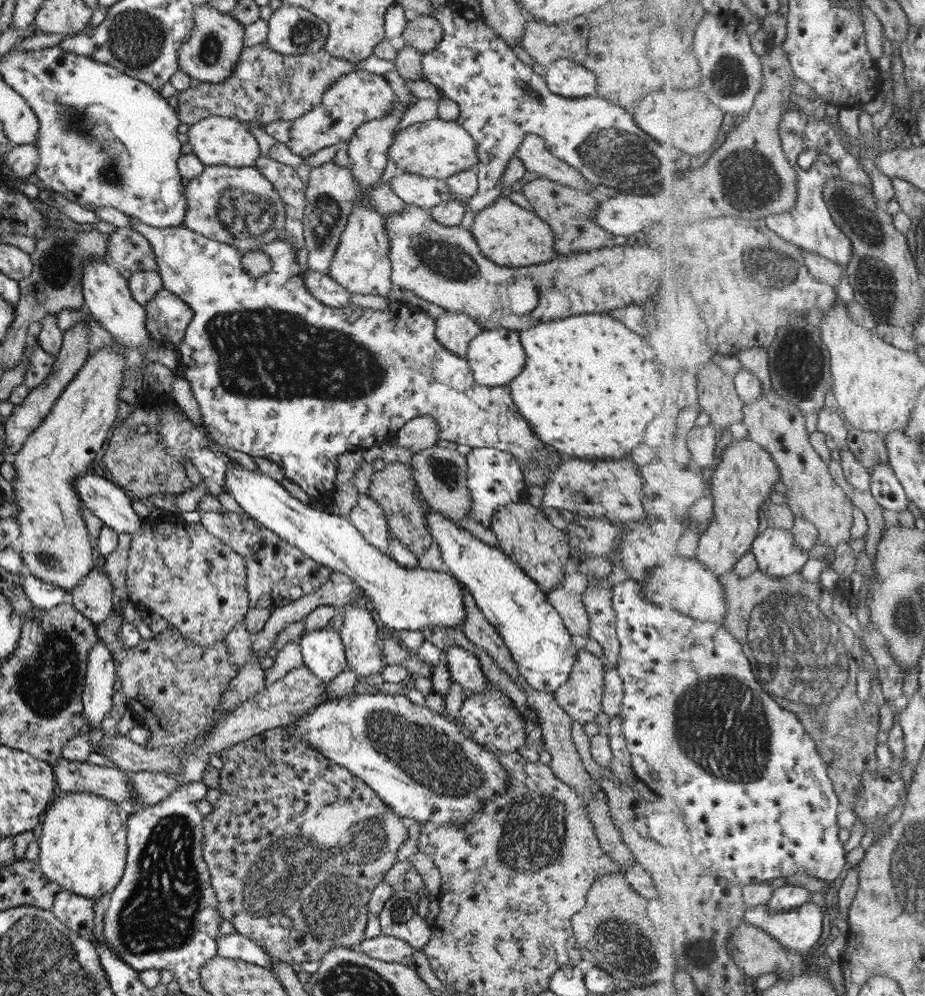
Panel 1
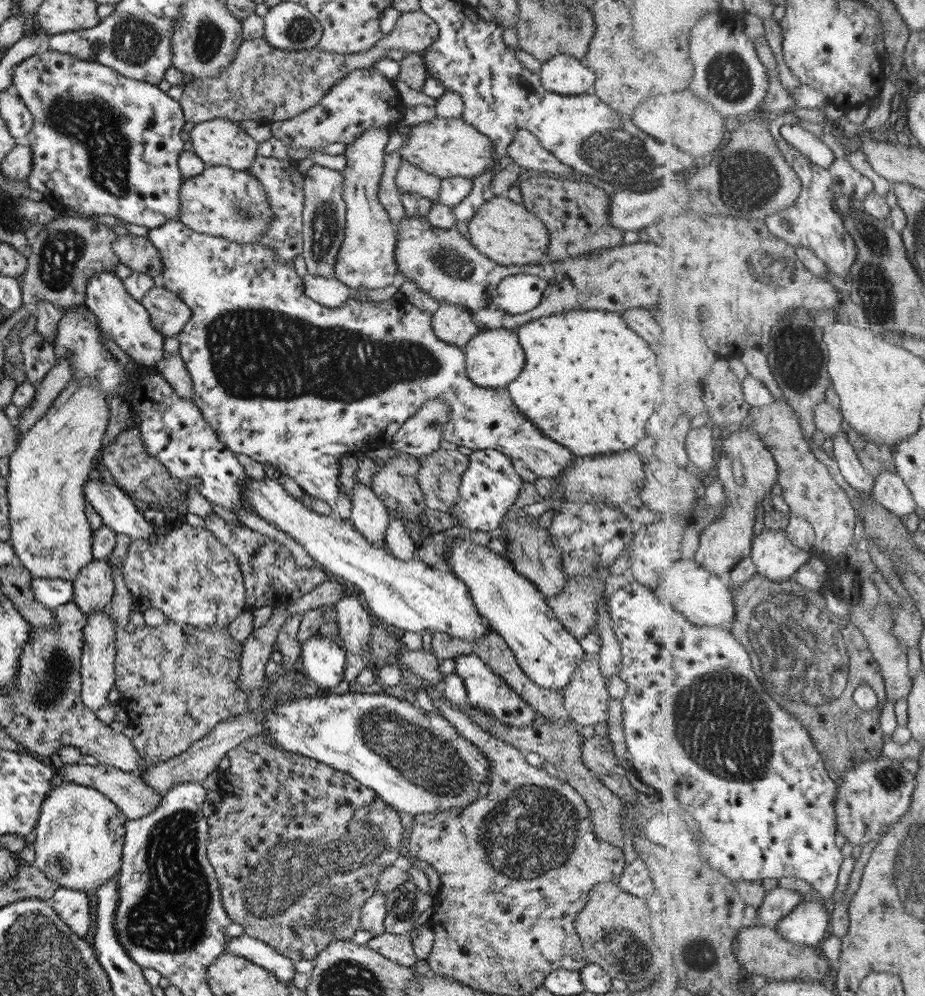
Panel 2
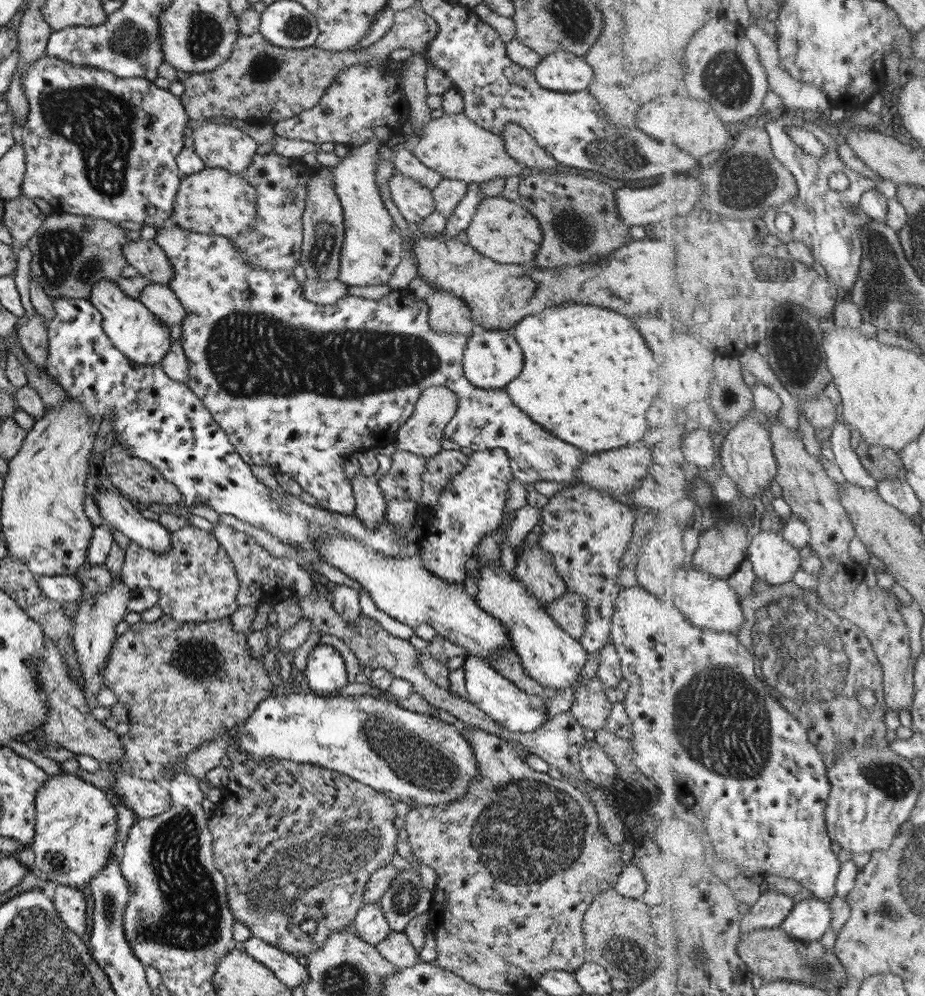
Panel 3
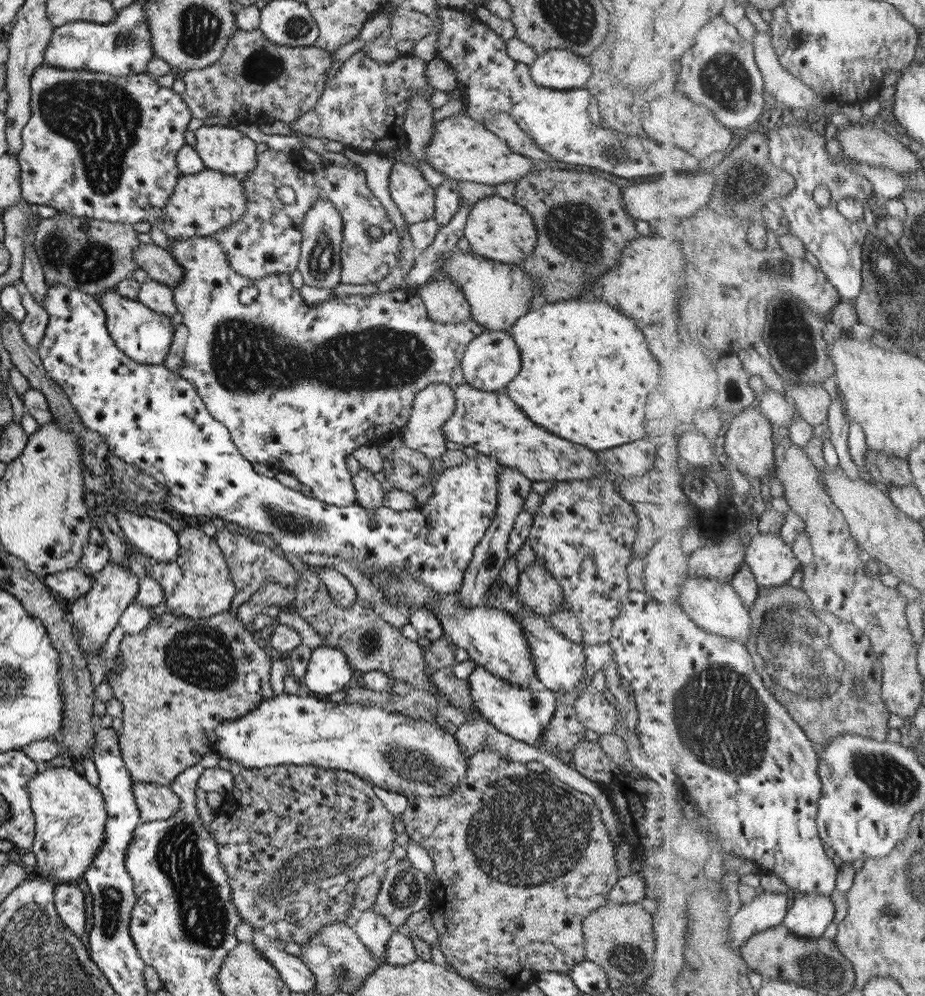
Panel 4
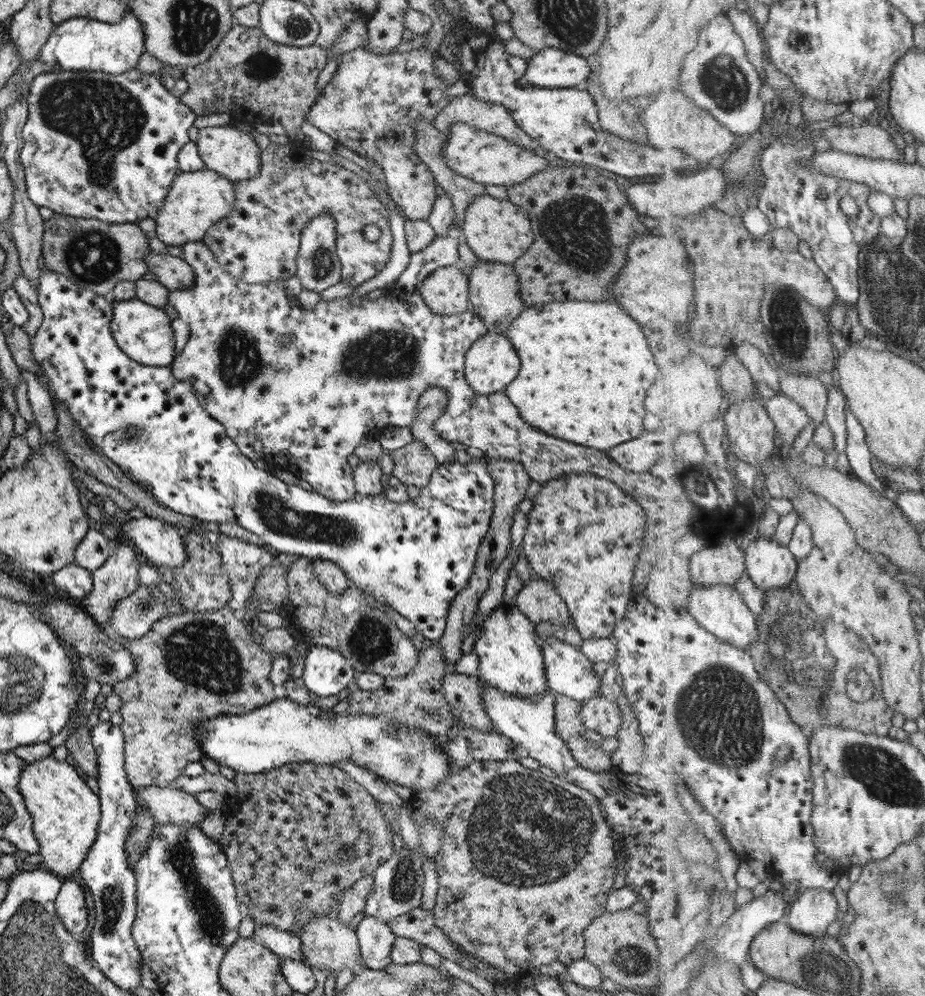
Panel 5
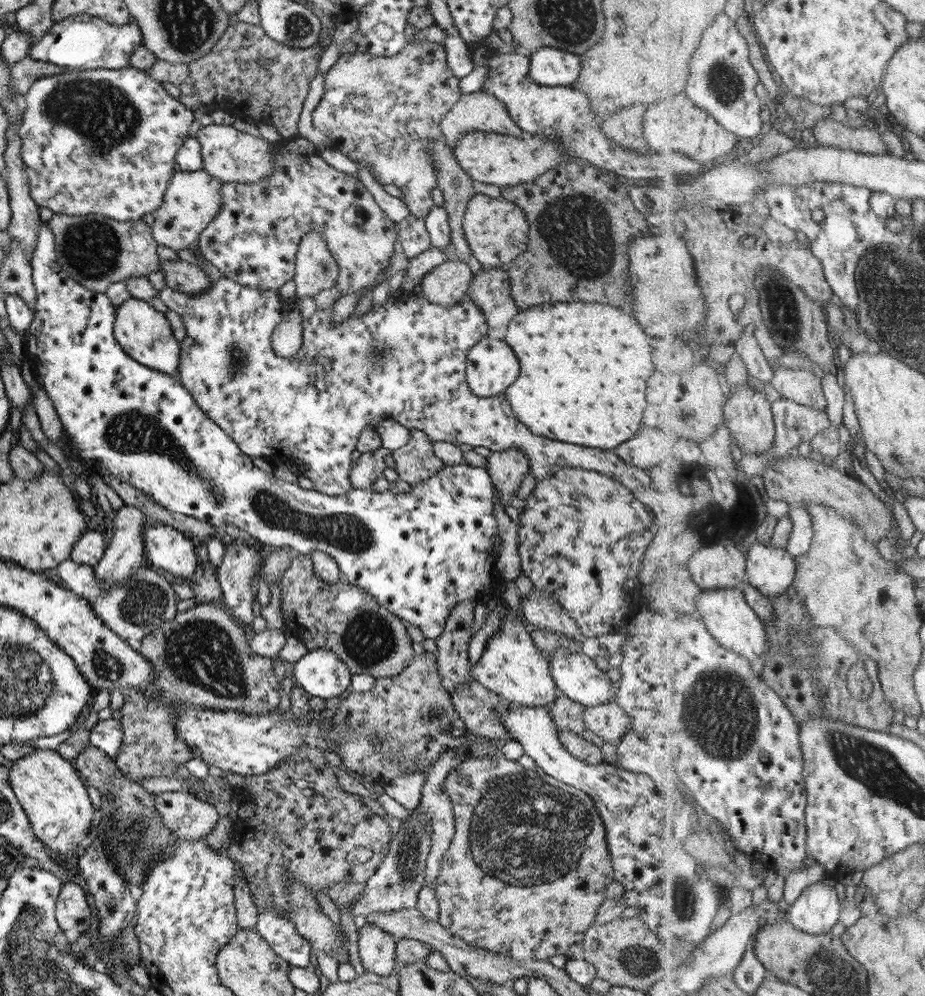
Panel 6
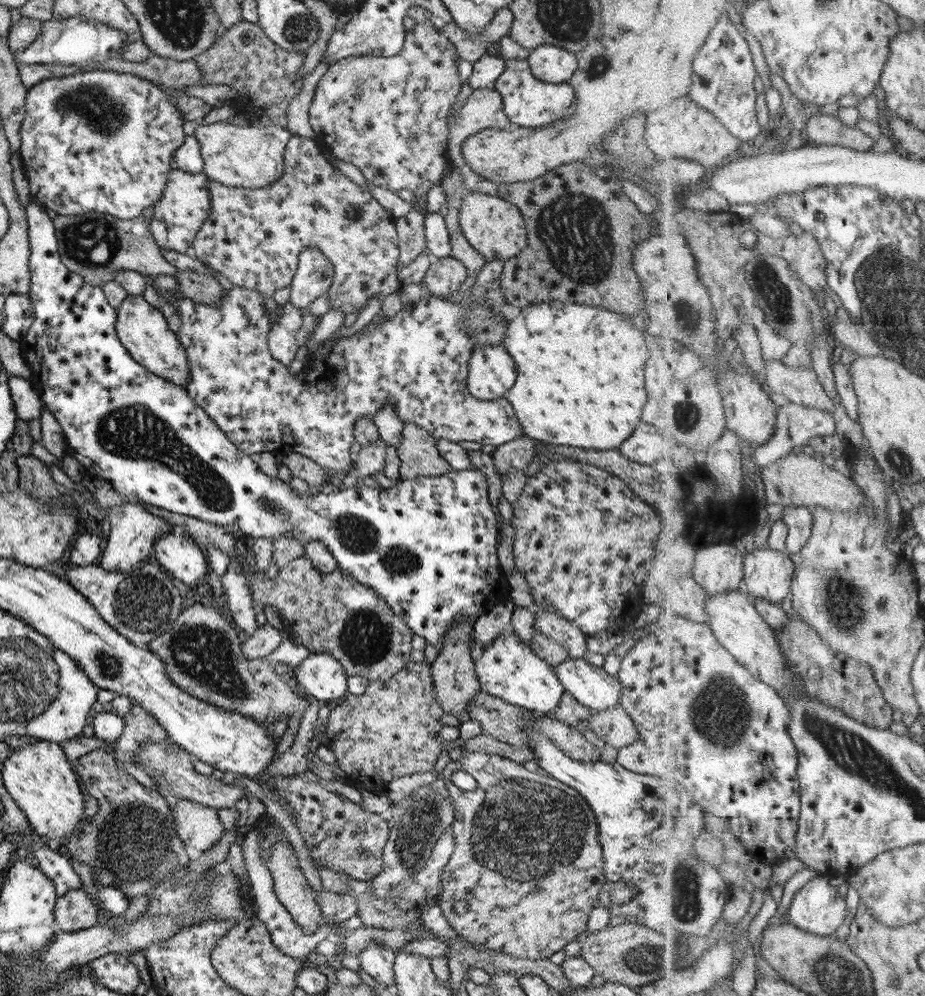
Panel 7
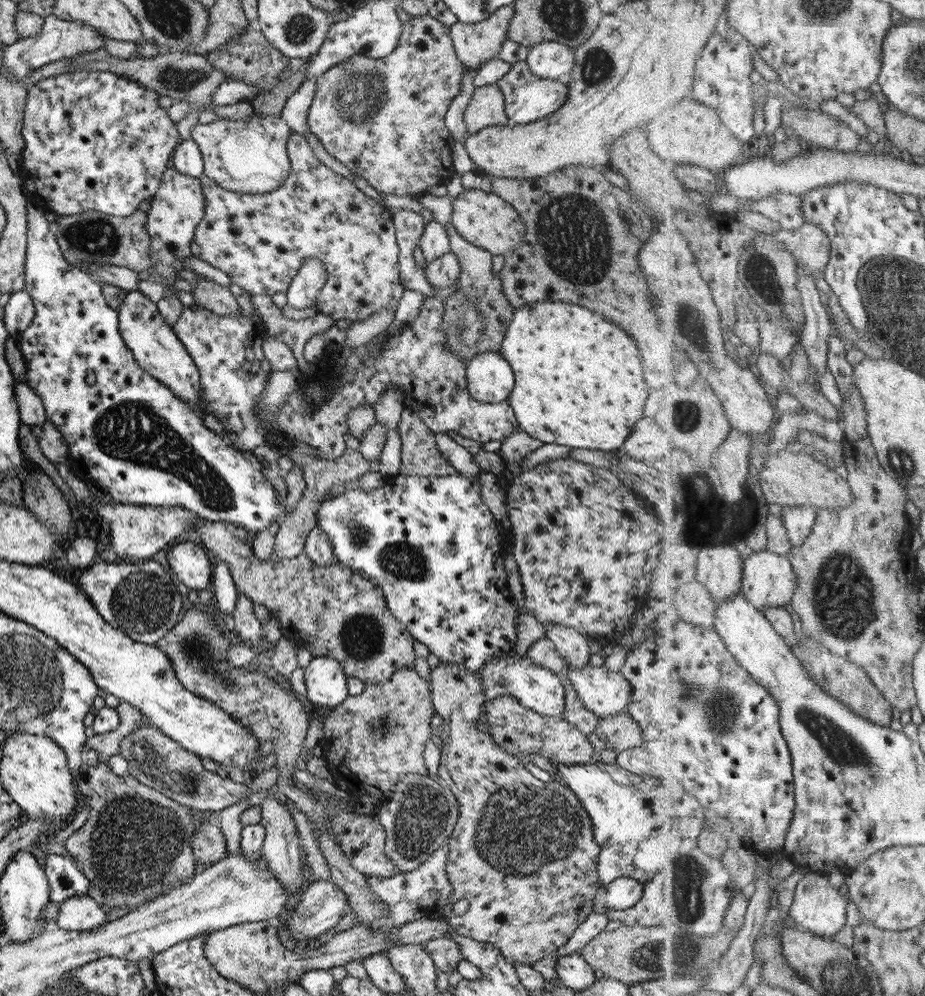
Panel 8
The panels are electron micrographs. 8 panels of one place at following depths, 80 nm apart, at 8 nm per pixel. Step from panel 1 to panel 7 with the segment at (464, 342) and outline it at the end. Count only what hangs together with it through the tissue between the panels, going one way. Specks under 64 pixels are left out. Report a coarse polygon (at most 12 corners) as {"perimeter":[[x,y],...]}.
{"perimeter":[[433,258],[421,283],[425,293],[458,290],[467,276],[460,260]]}

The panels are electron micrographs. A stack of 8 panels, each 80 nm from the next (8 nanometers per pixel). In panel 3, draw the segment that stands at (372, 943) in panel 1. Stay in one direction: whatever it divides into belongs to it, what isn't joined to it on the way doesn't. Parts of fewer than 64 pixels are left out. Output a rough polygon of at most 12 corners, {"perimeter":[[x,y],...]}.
{"perimeter":[[390,931],[374,948],[398,970],[419,961],[403,932]]}

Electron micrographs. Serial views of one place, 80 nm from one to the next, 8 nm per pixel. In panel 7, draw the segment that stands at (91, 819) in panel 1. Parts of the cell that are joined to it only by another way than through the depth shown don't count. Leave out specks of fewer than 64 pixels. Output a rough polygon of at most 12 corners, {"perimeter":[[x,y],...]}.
{"perimeter":[[59,744],[13,748],[4,787],[42,838],[68,838],[83,796]]}

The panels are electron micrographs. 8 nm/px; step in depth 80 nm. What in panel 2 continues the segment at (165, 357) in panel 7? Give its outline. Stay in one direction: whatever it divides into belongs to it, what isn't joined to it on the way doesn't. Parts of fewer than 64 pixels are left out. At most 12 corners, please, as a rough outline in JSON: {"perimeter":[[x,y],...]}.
{"perimeter":[[113,272],[88,278],[83,304],[135,363],[163,359],[162,334]]}

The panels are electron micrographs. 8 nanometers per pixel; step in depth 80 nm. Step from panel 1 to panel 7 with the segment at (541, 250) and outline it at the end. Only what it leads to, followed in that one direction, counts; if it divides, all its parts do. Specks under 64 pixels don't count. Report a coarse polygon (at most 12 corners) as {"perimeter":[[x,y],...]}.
{"perimeter":[[468,192],[461,234],[486,262],[526,248],[526,224],[497,195]]}

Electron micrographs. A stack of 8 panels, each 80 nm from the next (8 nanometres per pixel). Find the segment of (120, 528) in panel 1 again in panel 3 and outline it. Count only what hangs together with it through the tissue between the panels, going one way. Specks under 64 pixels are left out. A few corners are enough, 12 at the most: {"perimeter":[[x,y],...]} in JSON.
{"perimeter":[[93,494],[103,525],[143,548],[164,553],[170,534],[141,517],[125,497]]}

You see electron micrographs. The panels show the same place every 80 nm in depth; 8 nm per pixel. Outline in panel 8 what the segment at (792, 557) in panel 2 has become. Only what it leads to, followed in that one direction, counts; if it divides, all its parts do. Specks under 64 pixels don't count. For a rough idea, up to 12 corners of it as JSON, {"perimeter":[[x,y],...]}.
{"perimeter":[[769,550],[744,560],[741,592],[760,611],[784,607],[798,575]]}

